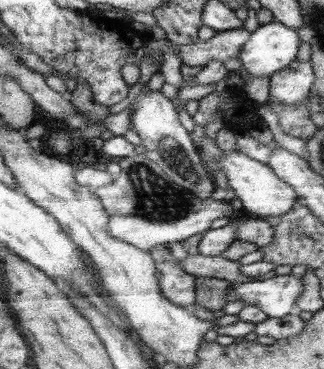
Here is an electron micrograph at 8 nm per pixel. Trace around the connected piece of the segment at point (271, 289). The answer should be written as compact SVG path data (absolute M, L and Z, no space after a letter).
M276 275L263 280L234 283L229 287L229 300L241 301L245 305L255 305L263 310L268 318L298 316L297 299L303 293L302 278L295 275Z

